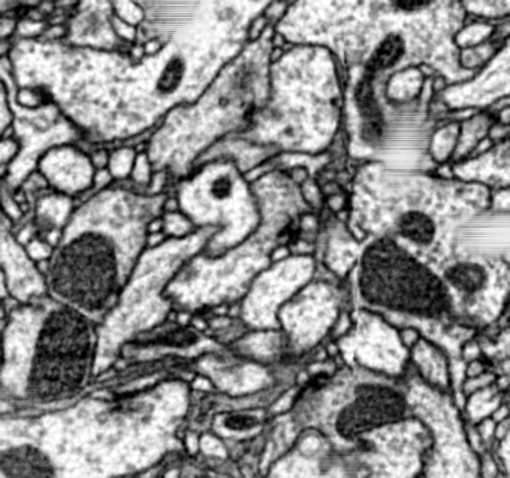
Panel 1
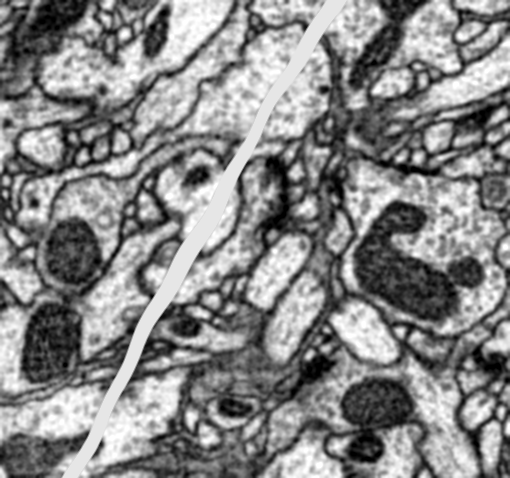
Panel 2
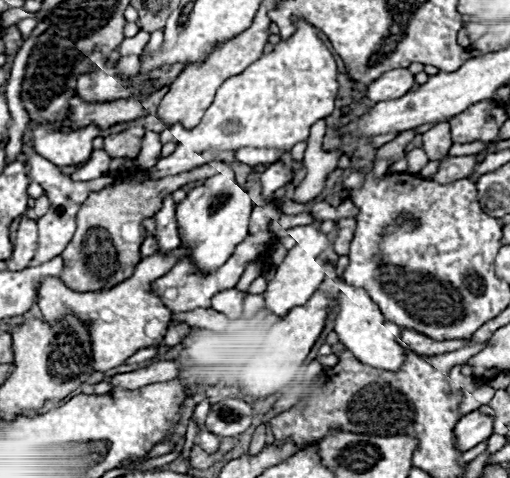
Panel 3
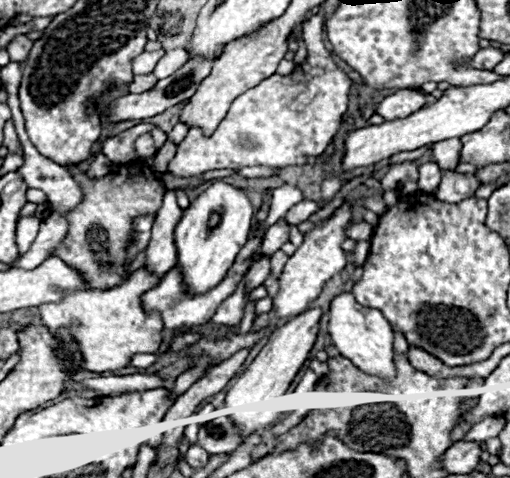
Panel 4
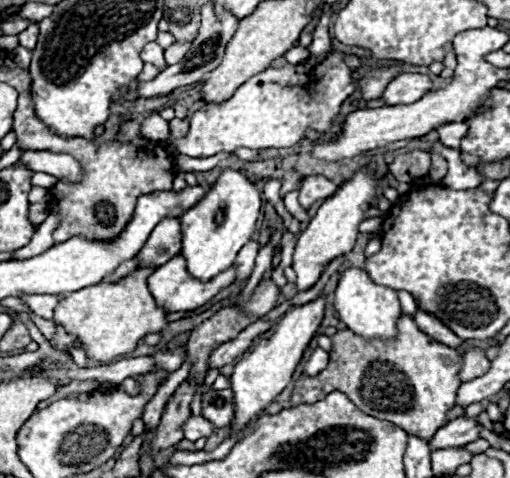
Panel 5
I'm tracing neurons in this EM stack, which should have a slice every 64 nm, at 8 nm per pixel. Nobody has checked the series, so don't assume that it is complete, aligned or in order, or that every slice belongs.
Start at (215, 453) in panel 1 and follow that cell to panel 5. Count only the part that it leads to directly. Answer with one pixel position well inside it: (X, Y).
(195, 427)

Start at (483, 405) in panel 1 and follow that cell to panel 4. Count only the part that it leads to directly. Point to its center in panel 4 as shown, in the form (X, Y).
(464, 458)

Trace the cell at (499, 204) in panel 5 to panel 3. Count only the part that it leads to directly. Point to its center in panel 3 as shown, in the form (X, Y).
(499, 193)

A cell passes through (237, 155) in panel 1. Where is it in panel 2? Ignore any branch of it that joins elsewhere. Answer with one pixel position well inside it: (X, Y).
(79, 244)

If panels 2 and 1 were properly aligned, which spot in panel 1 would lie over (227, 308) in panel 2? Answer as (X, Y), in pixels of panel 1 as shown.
(229, 320)

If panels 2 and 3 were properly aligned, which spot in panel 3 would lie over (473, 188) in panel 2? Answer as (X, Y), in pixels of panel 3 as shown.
(472, 194)

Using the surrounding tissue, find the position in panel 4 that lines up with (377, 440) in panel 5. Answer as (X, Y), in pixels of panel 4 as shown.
(368, 470)

